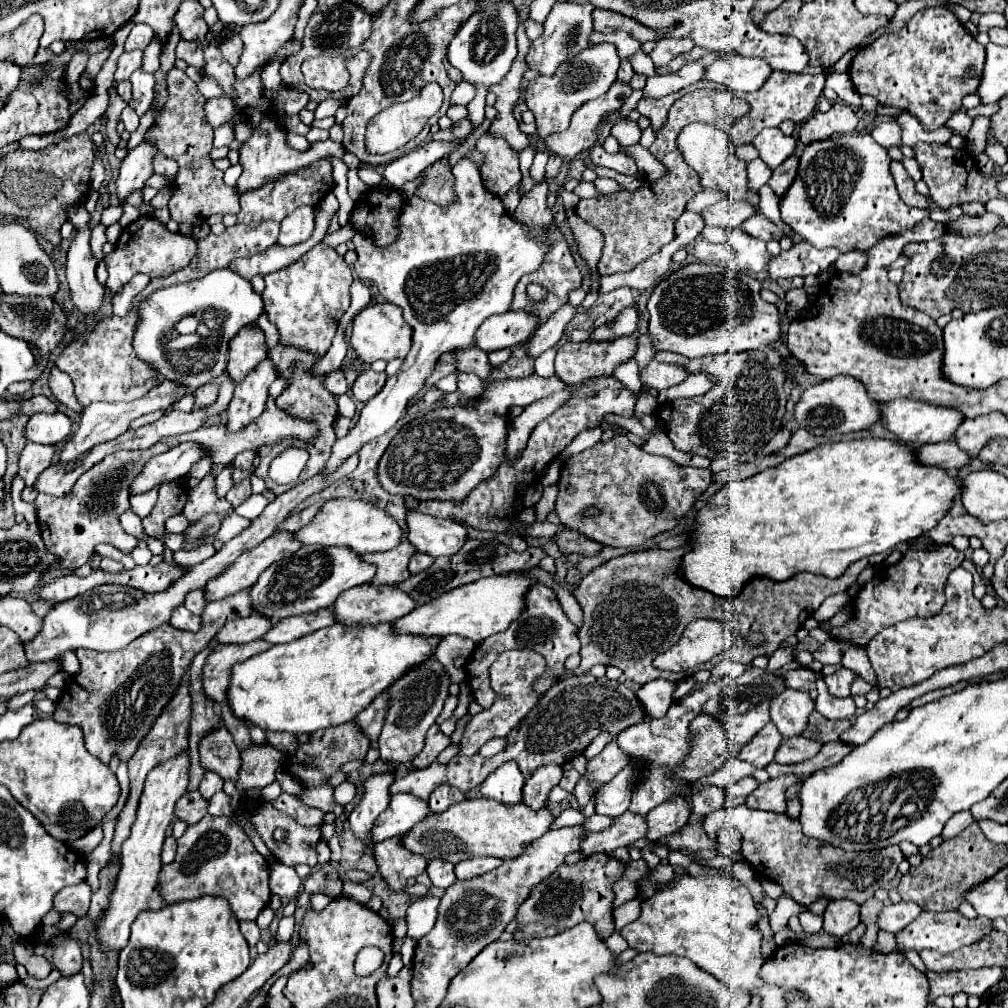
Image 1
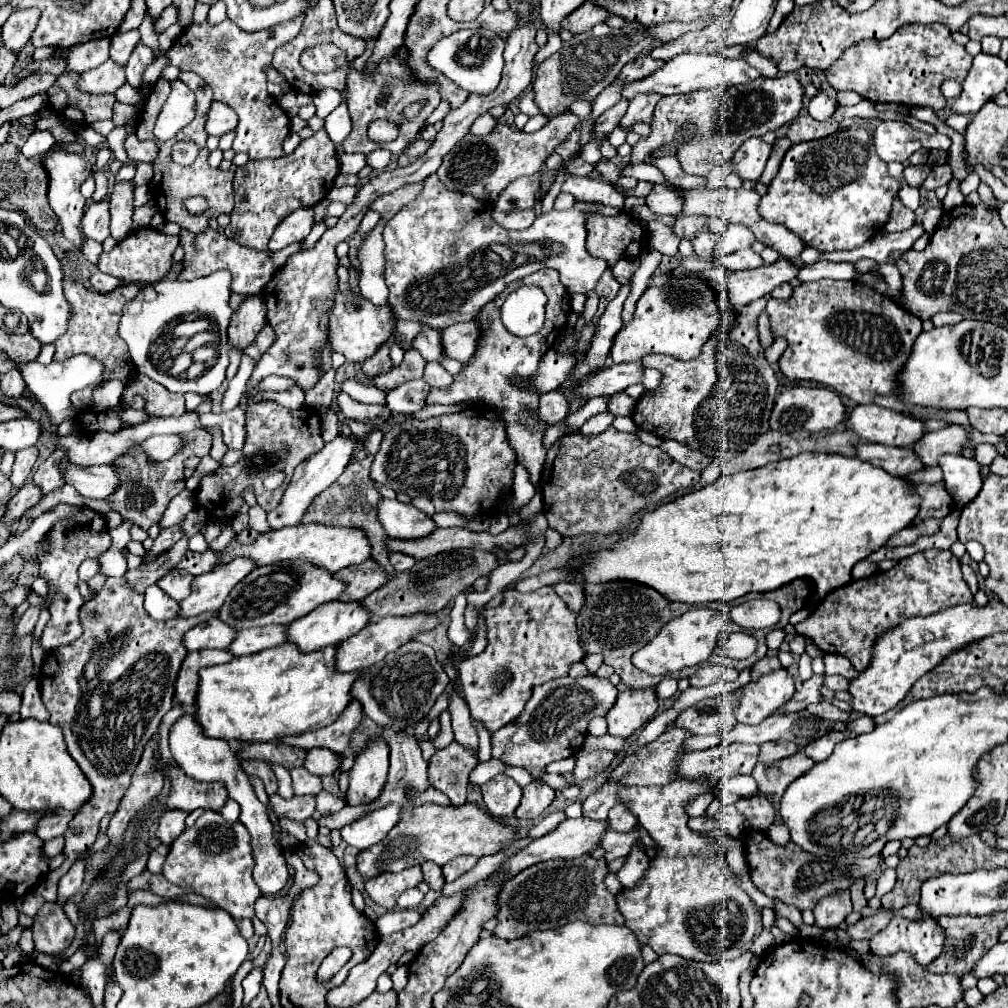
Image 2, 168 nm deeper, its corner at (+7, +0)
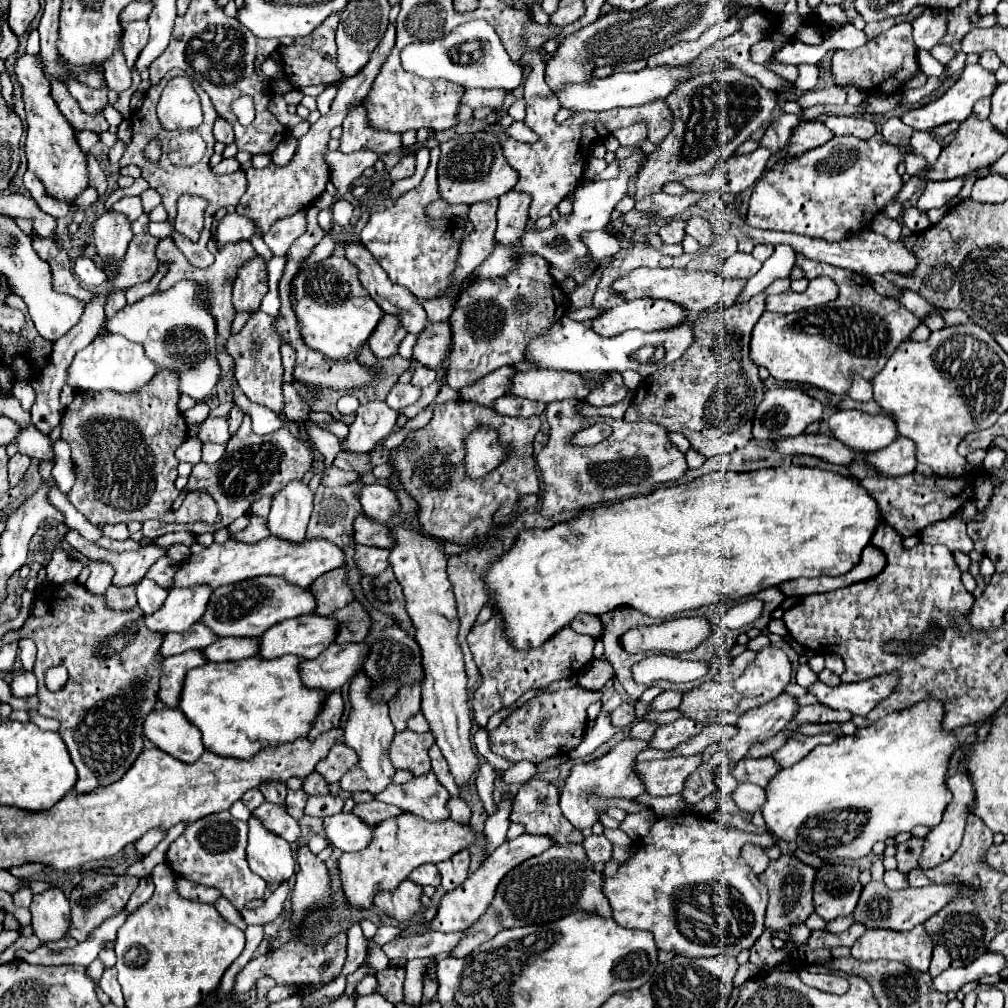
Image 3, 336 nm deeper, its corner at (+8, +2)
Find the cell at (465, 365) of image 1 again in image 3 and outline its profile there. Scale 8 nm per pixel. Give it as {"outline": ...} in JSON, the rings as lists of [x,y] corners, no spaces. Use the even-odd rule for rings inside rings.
{"outline":[[[346,242],[346,258],[358,266],[358,270],[360,270],[360,280],[364,282],[366,290],[372,294],[372,298],[376,298],[378,306],[380,306],[386,314],[394,314],[410,334],[416,334],[416,336],[418,336],[418,334],[426,328],[426,322],[428,322],[428,320],[426,320],[426,312],[424,312],[422,304],[416,300],[416,296],[412,296],[412,294],[410,294],[408,290],[404,290],[402,286],[390,282],[388,274],[380,268],[380,264],[372,258],[372,254],[370,254],[362,244]]]}

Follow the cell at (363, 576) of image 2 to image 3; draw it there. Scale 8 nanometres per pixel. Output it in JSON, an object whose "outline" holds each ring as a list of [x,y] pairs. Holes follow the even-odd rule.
{"outline":[[[336,568],[328,574],[322,574],[320,578],[316,578],[316,582],[312,582],[310,590],[318,600],[316,614],[324,616],[330,616],[332,612],[348,606],[354,600],[354,590],[348,584],[344,568]]]}

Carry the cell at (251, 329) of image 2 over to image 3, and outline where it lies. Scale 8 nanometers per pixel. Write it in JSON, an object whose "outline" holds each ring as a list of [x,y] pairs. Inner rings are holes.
{"outline":[[[256,256],[252,262],[246,262],[240,268],[240,274],[234,284],[232,304],[238,314],[240,312],[254,314],[254,312],[258,312],[260,302],[266,296],[266,292],[268,292],[266,262],[260,256]]]}

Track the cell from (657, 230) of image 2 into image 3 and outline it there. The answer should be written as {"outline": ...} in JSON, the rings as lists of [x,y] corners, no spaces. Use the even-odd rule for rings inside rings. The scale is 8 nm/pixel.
{"outline":[[[636,268],[628,276],[616,280],[612,288],[622,294],[626,300],[634,298],[664,298],[672,302],[680,302],[680,306],[688,308],[688,312],[696,314],[708,310],[712,306],[734,306],[738,302],[746,280],[740,278],[724,278],[716,272],[700,272],[688,268]]]}

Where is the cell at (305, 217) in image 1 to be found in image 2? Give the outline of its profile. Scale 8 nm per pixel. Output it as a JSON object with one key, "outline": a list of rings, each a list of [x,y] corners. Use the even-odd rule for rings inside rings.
{"outline":[[[299,208],[293,214],[289,214],[273,232],[269,240],[269,250],[281,250],[289,244],[305,240],[305,236],[313,228],[313,208]]]}

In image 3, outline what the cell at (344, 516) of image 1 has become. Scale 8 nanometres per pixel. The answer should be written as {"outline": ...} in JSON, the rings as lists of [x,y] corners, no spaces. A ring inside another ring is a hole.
{"outline":[[[234,538],[226,540],[224,544],[212,544],[202,554],[192,554],[188,560],[184,560],[178,568],[174,586],[194,586],[194,584],[210,584],[214,588],[222,584],[234,584],[244,578],[256,578],[264,574],[282,574],[292,584],[298,586],[310,586],[320,574],[326,574],[328,570],[342,568],[344,562],[344,550],[336,546],[330,540],[324,538],[312,538],[302,542],[286,542],[284,538],[264,538],[254,544],[238,542]]]}

